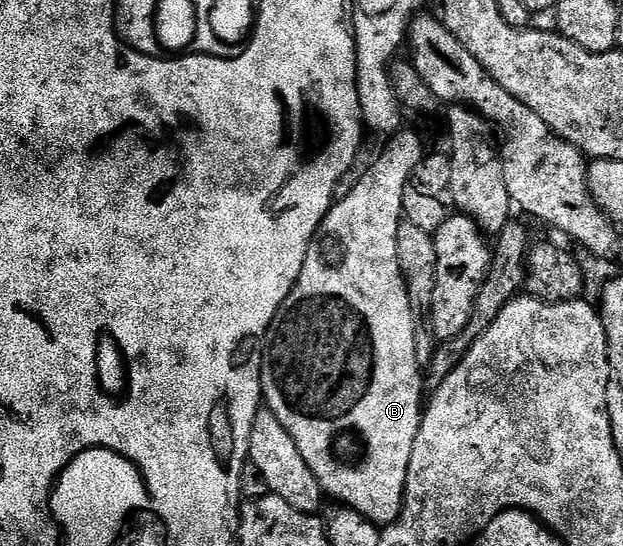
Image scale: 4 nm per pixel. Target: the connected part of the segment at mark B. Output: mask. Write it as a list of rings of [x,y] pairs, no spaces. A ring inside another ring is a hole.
[[[403,128],[393,135],[385,143],[380,160],[372,164],[372,172],[344,196],[344,200],[335,202],[326,219],[322,221],[318,231],[314,233],[314,241],[311,242],[306,259],[302,265],[302,271],[298,273],[298,279],[290,294],[284,300],[284,304],[278,309],[278,315],[270,322],[270,328],[266,331],[264,353],[262,355],[262,397],[265,405],[276,414],[276,419],[291,434],[296,442],[300,455],[304,456],[308,467],[315,473],[316,480],[322,485],[323,491],[335,498],[335,503],[348,506],[351,510],[360,512],[369,522],[385,528],[391,522],[402,515],[402,503],[406,496],[406,477],[408,476],[408,464],[412,460],[412,448],[416,444],[418,429],[422,426],[424,413],[424,398],[422,402],[422,382],[424,386],[424,374],[418,364],[416,356],[416,336],[414,335],[414,323],[416,321],[408,292],[406,281],[402,275],[402,269],[398,263],[396,252],[396,232],[398,225],[404,220],[402,201],[404,200],[404,188],[412,176],[415,168],[421,164],[424,157],[422,150],[422,138],[414,130]]]

